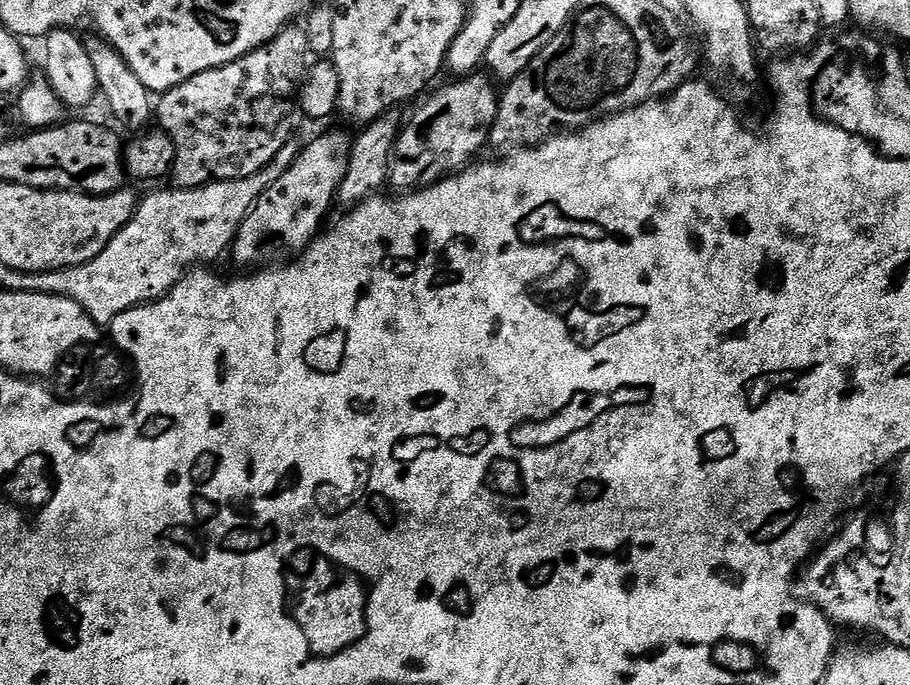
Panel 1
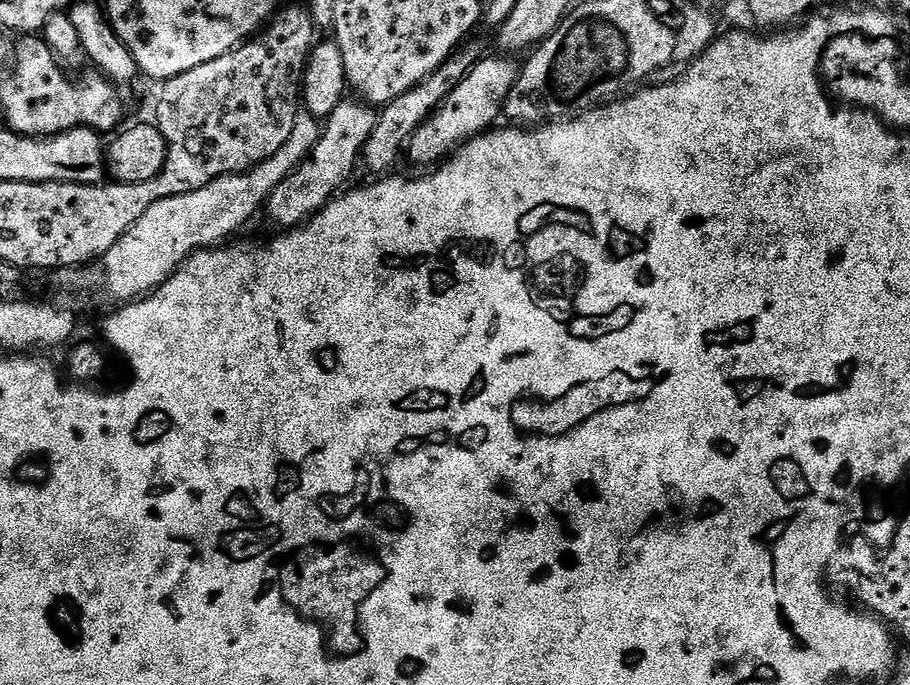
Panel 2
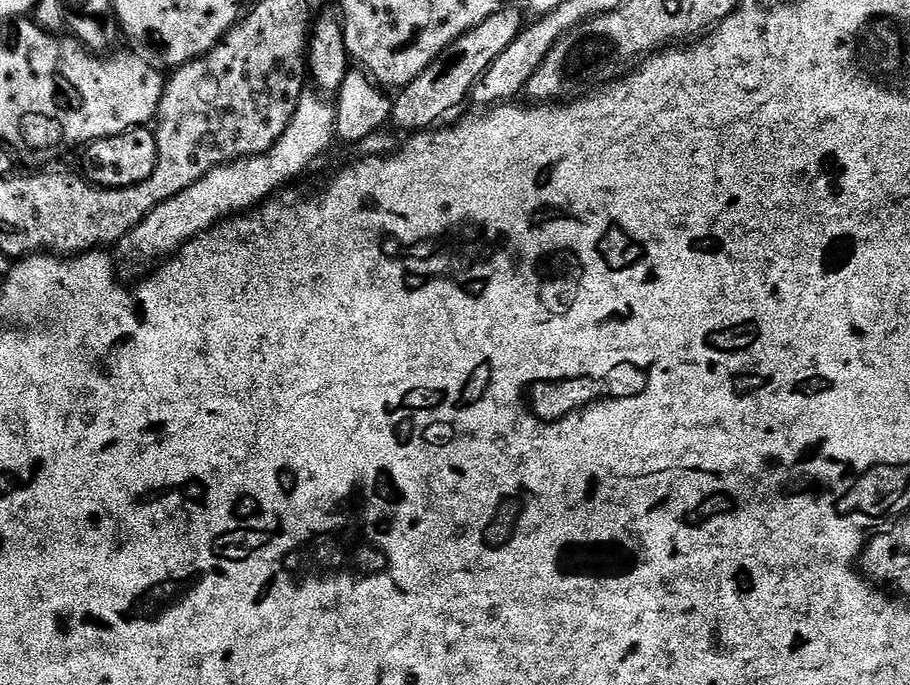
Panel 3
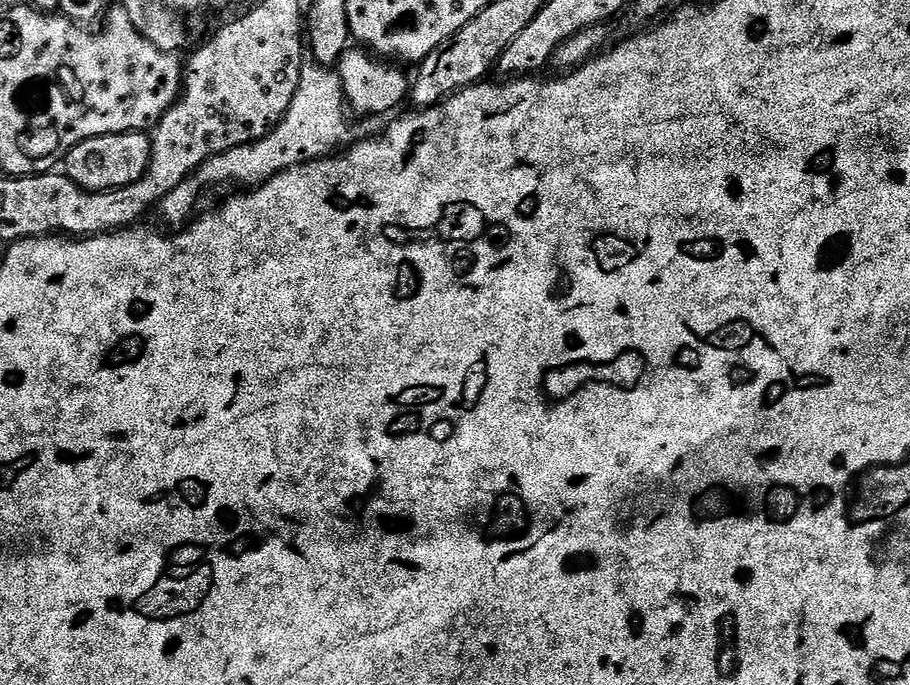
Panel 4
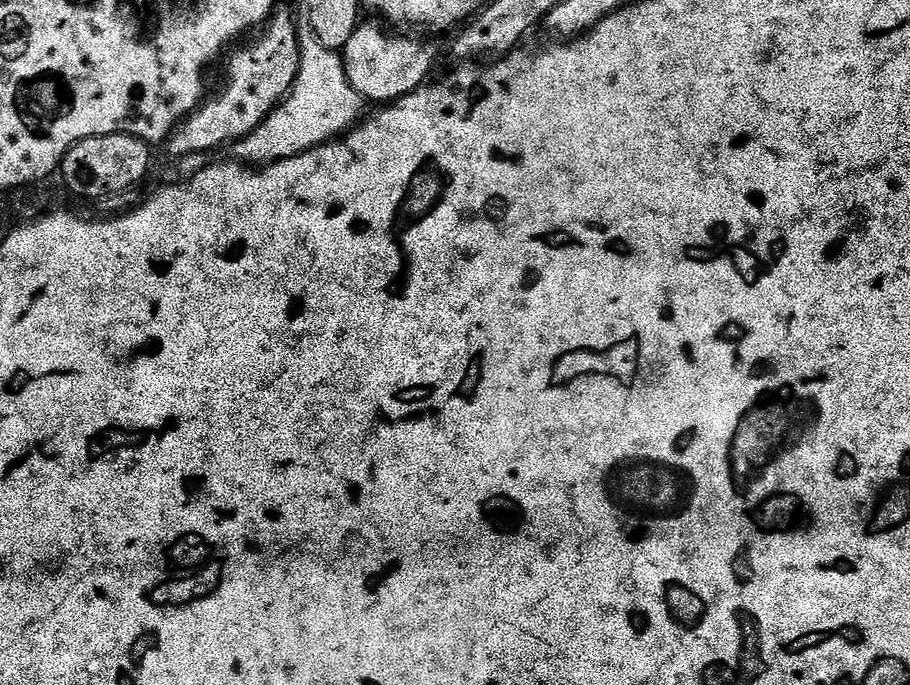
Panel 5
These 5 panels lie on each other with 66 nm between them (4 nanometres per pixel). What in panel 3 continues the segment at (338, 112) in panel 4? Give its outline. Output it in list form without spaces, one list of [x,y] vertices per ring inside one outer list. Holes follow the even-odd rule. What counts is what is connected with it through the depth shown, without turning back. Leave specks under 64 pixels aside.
[[[305,91],[294,110],[294,118],[290,118],[290,126],[286,126],[282,138],[278,138],[278,142],[274,142],[274,146],[270,146],[270,150],[266,150],[257,156],[244,156],[241,160],[218,166],[214,170],[210,170],[210,174],[198,178],[198,182],[194,182],[194,186],[186,186],[186,190],[182,190],[182,194],[174,194],[174,198],[162,202],[154,211],[146,214],[146,218],[134,231],[128,233],[120,241],[119,251],[124,251],[128,256],[137,256],[140,260],[163,261],[173,252],[177,252],[183,244],[193,240],[195,236],[201,236],[203,232],[208,232],[221,220],[227,220],[233,214],[243,214],[263,204],[265,200],[274,196],[280,189],[291,185],[288,183],[291,180],[298,179],[327,150],[328,143],[334,140],[335,131],[336,110],[333,101],[315,91]]]

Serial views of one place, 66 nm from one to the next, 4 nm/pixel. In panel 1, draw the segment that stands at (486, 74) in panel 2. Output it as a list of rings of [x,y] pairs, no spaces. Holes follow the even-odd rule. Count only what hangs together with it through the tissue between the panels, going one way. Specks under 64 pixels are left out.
[[[469,74],[457,79],[452,82],[456,84],[434,93],[409,120],[407,117],[392,152],[390,184],[396,187],[393,189],[429,188],[444,177],[461,172],[481,155],[479,152],[492,134],[500,96],[497,85],[487,75],[480,75]]]

